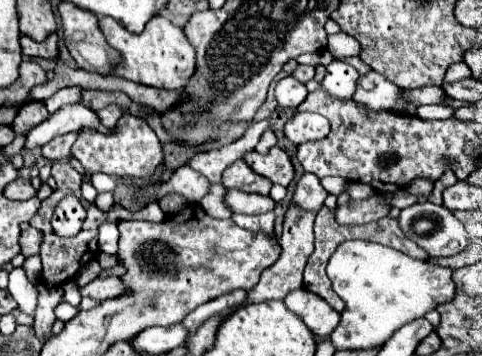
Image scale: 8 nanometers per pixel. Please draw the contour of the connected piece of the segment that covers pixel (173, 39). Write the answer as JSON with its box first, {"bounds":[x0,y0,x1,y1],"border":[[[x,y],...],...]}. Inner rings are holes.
{"bounds":[100,16,196,90],"border":[[[164,16],[152,18],[144,34],[132,34],[124,30],[120,24],[114,24],[112,18],[102,18],[100,28],[112,48],[122,54],[122,62],[116,66],[114,74],[122,76],[130,82],[164,88],[164,90],[184,90],[190,78],[196,72],[196,50],[188,42],[182,28],[168,22]]]}

